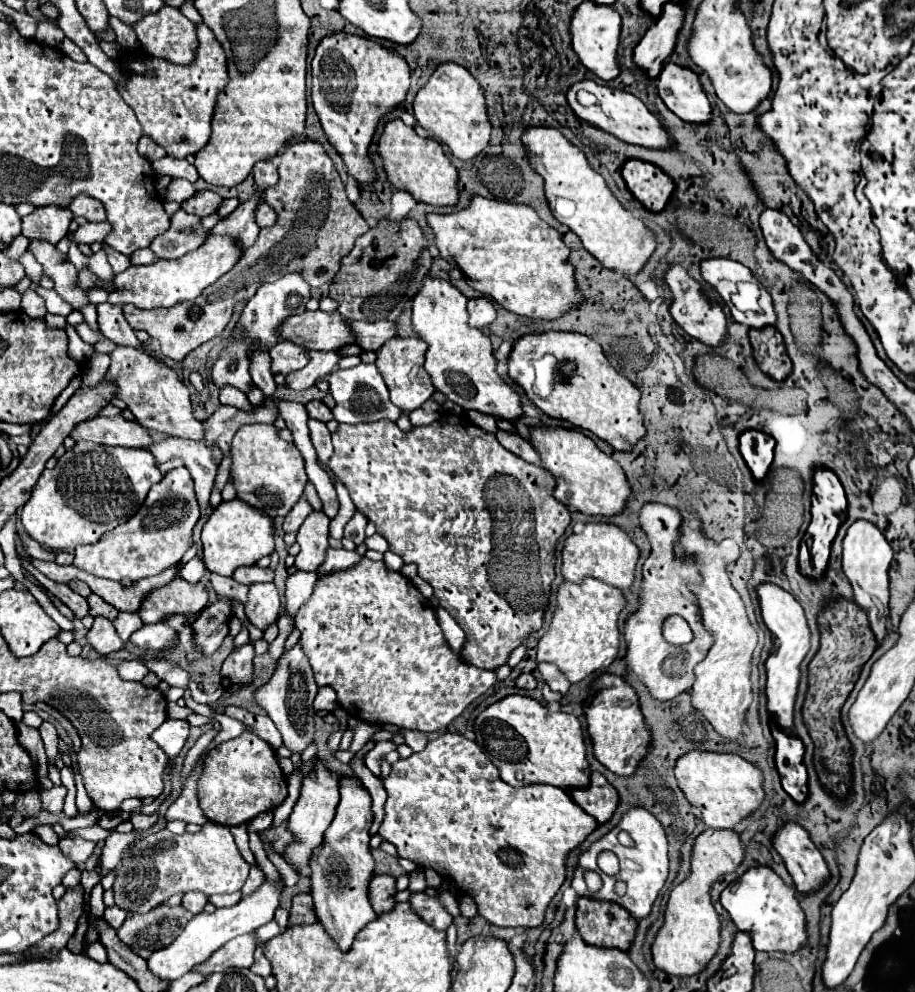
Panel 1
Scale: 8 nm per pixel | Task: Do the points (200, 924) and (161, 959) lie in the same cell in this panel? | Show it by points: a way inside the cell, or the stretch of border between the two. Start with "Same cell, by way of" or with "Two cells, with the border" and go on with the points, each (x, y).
Same cell, by way of (183, 946)

